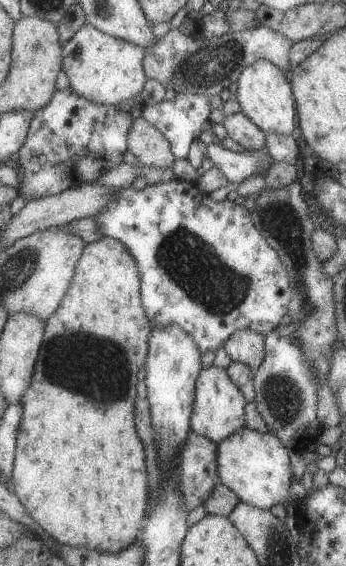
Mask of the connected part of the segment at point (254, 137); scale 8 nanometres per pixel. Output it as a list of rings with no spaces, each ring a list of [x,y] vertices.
[[[242,110],[226,116],[223,125],[227,130],[227,137],[245,149],[258,151],[266,148],[265,131],[262,131],[262,128],[258,127]]]

